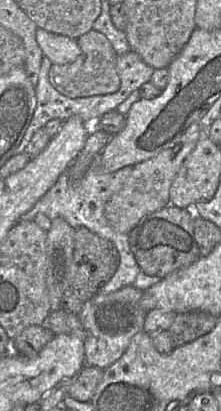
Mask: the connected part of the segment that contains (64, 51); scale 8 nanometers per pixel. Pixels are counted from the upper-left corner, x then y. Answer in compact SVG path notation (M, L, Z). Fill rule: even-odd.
M41 28L36 31L36 40L43 54L50 59L52 64L71 63L81 53L76 39L51 33Z

